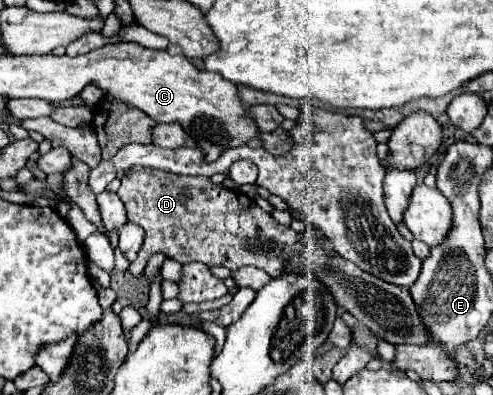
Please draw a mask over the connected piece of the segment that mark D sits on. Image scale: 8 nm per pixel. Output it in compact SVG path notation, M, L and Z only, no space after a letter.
M128 168L122 176L120 200L126 206L128 220L142 226L146 232L138 260L134 260L134 264L128 268L136 278L144 274L148 260L158 252L180 264L198 260L208 266L226 266L230 270L256 266L266 270L270 276L282 276L288 272L312 272L316 280L322 282L334 296L336 304L350 312L360 324L370 328L378 338L394 346L438 344L428 326L422 322L416 304L406 288L388 284L364 272L340 254L326 254L322 248L324 238L320 232L316 232L310 244L304 244L300 234L296 234L290 226L278 224L254 202L254 198L242 192L232 192L224 186L216 186L204 176L174 176L154 168Z

